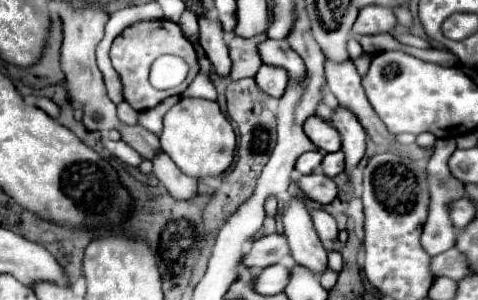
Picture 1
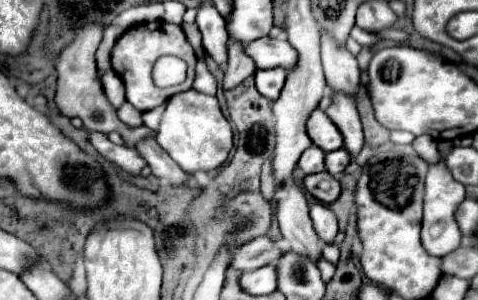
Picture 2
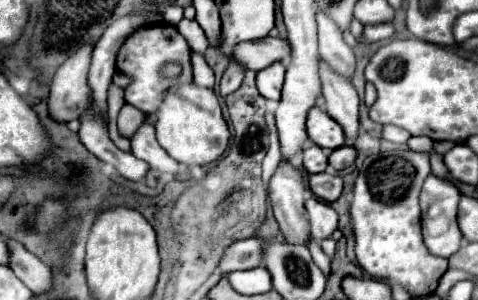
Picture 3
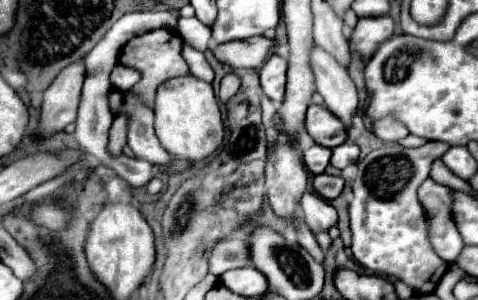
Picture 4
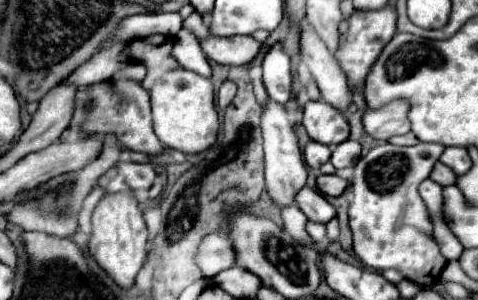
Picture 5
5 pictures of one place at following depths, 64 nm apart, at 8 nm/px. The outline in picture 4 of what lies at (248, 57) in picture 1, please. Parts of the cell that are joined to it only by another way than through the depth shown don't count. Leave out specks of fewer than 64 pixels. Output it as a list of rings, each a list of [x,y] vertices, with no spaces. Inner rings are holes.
[[[230,70],[220,82],[220,92],[218,92],[220,102],[228,102],[238,92],[238,88],[240,88],[240,76],[236,76],[236,72]]]

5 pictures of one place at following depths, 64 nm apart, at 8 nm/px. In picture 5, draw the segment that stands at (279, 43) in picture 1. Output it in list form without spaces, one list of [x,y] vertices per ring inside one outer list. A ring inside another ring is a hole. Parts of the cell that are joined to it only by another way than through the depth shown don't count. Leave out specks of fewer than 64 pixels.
[[[208,36],[200,42],[204,54],[218,64],[228,66],[248,66],[260,54],[262,42],[252,36],[232,36],[232,38],[216,38]]]

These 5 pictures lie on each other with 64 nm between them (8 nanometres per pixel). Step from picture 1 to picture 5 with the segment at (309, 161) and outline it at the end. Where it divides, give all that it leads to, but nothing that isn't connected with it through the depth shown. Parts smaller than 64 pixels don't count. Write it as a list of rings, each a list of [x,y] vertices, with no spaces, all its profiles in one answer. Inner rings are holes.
[[[310,142],[310,144],[304,148],[306,164],[308,164],[312,170],[320,170],[320,166],[324,166],[324,164],[330,160],[330,154],[332,154],[332,148],[328,148],[328,146],[324,146],[324,144],[318,144],[318,142]]]

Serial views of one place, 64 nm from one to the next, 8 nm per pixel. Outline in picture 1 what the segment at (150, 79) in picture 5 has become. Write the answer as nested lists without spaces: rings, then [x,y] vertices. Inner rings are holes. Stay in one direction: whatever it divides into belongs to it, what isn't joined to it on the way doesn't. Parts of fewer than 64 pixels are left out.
[[[142,20],[142,22],[134,22],[132,26],[124,28],[124,32],[114,40],[112,44],[112,50],[110,50],[110,58],[112,58],[112,66],[114,70],[120,74],[120,80],[122,80],[122,94],[124,94],[124,100],[138,112],[142,110],[148,110],[148,108],[154,108],[156,104],[160,104],[164,98],[168,96],[176,96],[176,94],[182,94],[188,84],[194,80],[194,76],[198,74],[198,60],[196,60],[196,50],[194,46],[184,38],[180,26],[176,22],[170,22],[170,20],[154,20],[154,22],[148,22],[148,20]],[[162,54],[174,54],[174,56],[180,56],[186,60],[186,64],[190,66],[190,72],[186,76],[186,80],[178,86],[178,88],[172,88],[172,90],[156,90],[150,86],[148,82],[148,72],[150,72],[150,66],[152,62],[162,56]]]

